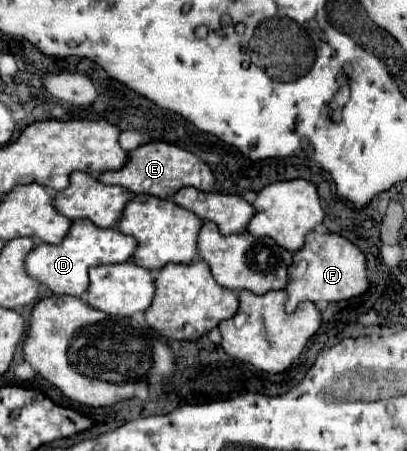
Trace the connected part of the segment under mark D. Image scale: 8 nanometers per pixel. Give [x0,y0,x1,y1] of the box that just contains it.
[25,219,137,297]

